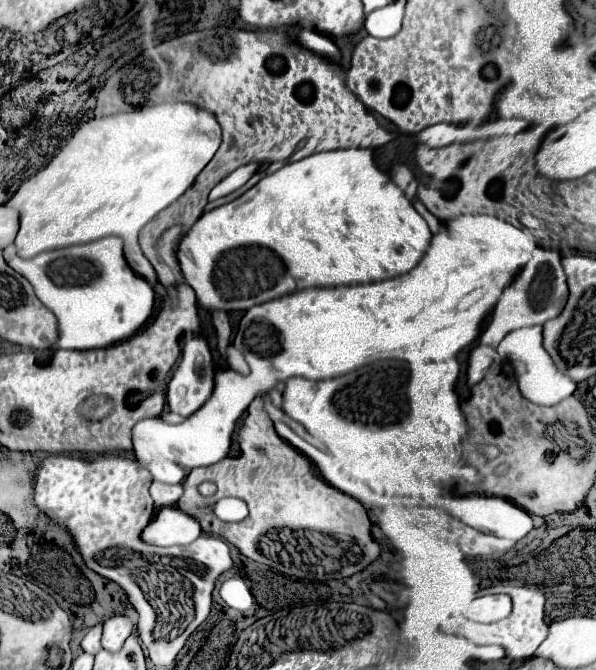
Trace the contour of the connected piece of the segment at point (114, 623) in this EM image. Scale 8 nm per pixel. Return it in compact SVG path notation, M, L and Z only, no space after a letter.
M113 615L105 621L105 627L103 627L103 647L107 651L119 651L125 643L125 639L133 633L135 629L135 623L127 617L127 615Z

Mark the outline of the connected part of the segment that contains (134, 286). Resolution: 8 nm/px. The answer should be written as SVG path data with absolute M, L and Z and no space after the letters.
M119 237L57 249L31 259L19 257L15 245L9 245L3 257L9 267L29 279L35 295L57 317L59 337L51 349L107 347L133 335L151 315L153 289L129 269Z

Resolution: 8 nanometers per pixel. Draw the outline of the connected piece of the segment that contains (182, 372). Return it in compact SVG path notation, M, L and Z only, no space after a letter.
M191 337L185 341L179 367L169 381L169 391L167 391L169 409L173 413L189 417L193 415L193 411L199 411L207 403L207 399L213 393L213 387L215 387L215 367L213 367L213 359L209 353L209 345L203 337Z

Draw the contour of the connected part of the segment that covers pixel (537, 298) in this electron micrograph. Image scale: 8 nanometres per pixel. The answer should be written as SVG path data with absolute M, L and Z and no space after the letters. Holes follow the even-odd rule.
M537 247L533 251L531 261L523 267L523 271L515 277L515 281L503 291L501 303L497 303L497 307L493 311L493 317L491 317L491 323L485 329L485 333L481 335L479 343L495 349L501 343L501 339L507 335L507 331L555 319L565 309L567 297L569 297L567 275L563 271L559 251ZM541 301L543 301L543 309L541 309Z

